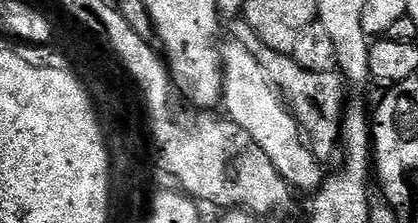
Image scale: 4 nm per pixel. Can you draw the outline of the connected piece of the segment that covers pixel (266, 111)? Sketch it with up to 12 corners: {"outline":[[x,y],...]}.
{"outline":[[250,46],[222,48],[226,114],[292,188],[325,171]]}

